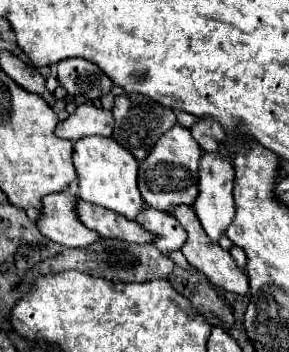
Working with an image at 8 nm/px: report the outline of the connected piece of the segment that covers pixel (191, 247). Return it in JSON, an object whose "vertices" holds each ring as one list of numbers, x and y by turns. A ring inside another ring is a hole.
{"vertices":[[178,207,176,211,172,211,172,215,180,221,182,229,188,233,188,239,184,241,184,245,182,245,182,249,180,249,180,251,184,253,184,257,186,257,186,261,188,261,196,271,204,273,214,285,218,285,218,287,222,287,222,289,226,289,226,291,232,291,232,293,236,293,236,295,246,295,248,289,250,289,250,287,248,287,248,275,246,275,246,271,236,265,236,261,232,259,232,255,230,255,226,249,222,249,218,243,210,241,208,235,204,235,204,229,200,227,200,221,198,221,194,209,192,209,192,207]]}

